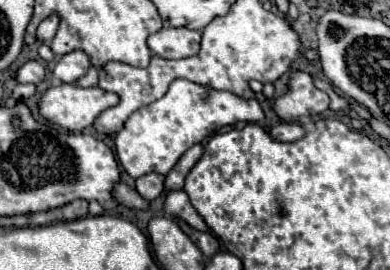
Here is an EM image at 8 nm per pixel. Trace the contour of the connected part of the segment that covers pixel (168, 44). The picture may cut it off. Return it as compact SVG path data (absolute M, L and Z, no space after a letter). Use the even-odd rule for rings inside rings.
M161 28L147 38L147 46L159 58L189 58L199 52L201 32L189 28Z

